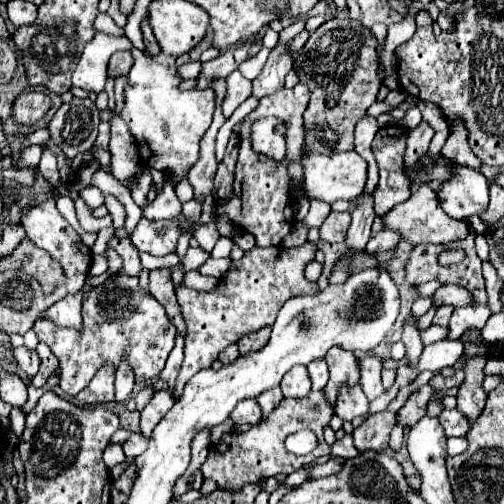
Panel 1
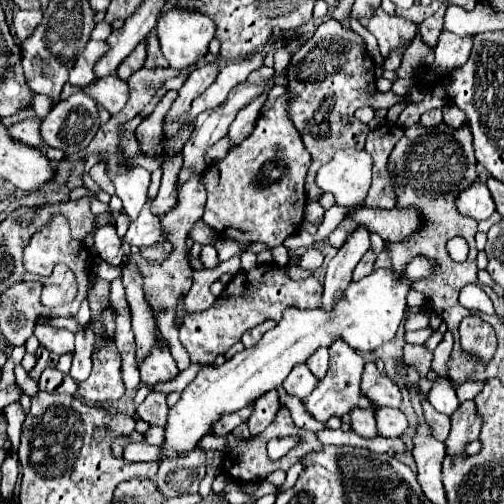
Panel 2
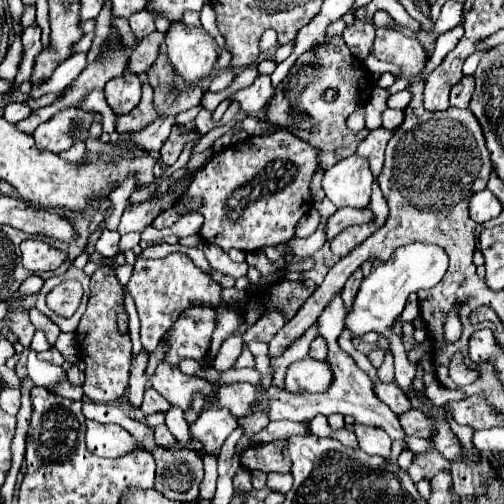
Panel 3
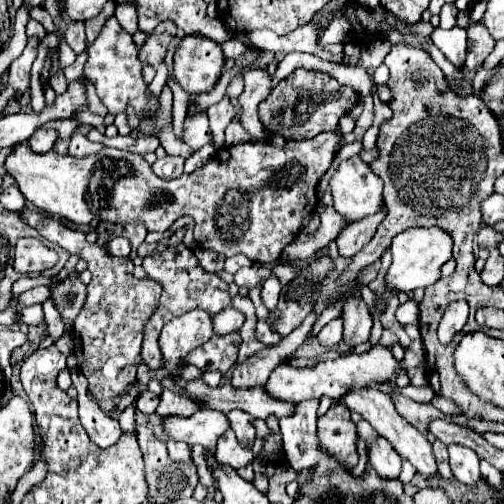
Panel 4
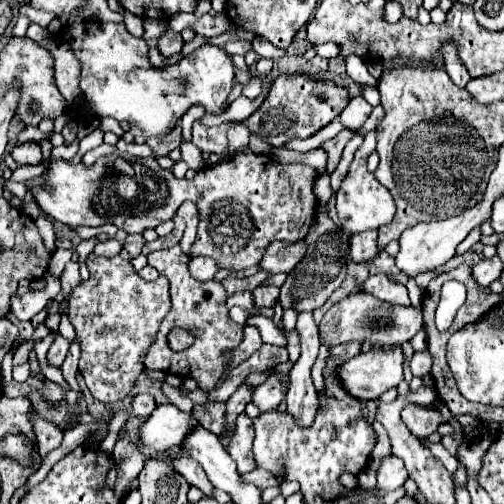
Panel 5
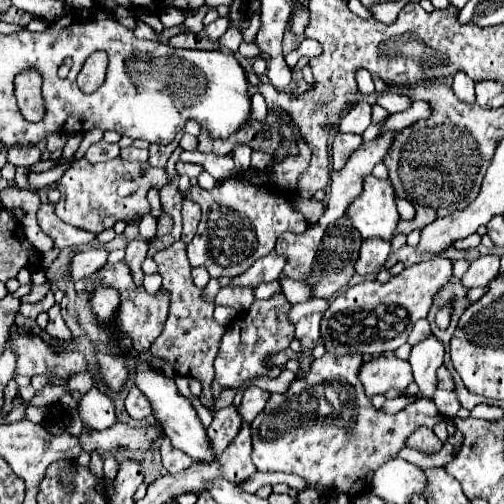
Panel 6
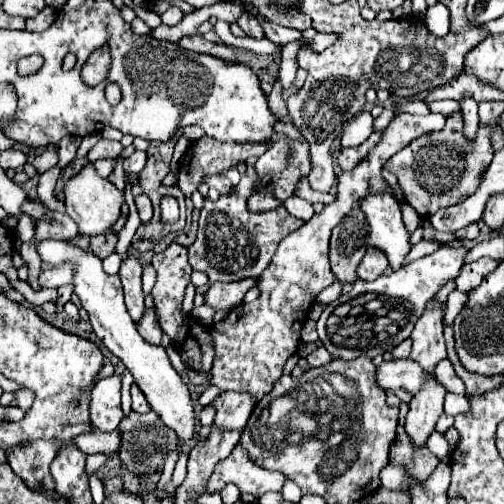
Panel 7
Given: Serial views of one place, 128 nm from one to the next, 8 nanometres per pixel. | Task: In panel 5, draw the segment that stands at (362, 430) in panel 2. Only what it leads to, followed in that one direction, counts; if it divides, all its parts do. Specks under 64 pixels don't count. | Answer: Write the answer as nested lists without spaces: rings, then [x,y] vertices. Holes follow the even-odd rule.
[[[394,454],[386,456],[380,462],[380,468],[378,468],[378,488],[380,490],[396,490],[406,482],[406,478],[408,478],[408,472],[404,468],[404,462],[396,458]]]

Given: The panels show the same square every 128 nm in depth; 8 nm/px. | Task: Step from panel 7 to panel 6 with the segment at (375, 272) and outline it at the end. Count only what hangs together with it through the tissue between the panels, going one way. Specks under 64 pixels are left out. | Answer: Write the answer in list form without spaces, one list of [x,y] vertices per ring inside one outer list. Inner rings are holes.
[[[366,238],[364,246],[360,250],[360,256],[356,260],[356,272],[370,276],[378,272],[386,258],[390,254],[390,240],[380,240],[380,238]]]

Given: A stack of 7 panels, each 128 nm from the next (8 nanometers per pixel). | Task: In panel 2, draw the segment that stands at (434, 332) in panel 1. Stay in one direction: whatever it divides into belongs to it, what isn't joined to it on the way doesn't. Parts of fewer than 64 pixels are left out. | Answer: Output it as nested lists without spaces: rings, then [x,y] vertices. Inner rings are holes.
[[[422,328],[418,332],[406,332],[404,334],[404,340],[408,344],[424,344],[430,338],[430,334],[432,334],[432,328]]]

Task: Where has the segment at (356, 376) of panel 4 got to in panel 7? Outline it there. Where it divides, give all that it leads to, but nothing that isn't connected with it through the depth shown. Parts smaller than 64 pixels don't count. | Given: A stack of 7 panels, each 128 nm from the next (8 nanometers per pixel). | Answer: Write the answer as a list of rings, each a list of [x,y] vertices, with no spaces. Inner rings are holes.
[[[390,360],[376,368],[376,384],[382,390],[406,390],[416,394],[428,380],[428,374],[412,360]],[[222,392],[212,406],[216,408],[214,424],[220,428],[244,428],[248,422],[252,408],[258,400],[252,400],[246,392]]]

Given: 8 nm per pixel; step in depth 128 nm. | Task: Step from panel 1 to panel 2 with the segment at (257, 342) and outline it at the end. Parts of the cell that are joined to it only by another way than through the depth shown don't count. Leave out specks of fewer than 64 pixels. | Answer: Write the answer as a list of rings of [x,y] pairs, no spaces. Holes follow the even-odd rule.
[[[268,320],[268,322],[262,322],[262,324],[258,324],[256,328],[244,332],[244,336],[242,336],[242,344],[244,344],[244,348],[254,346],[254,344],[260,340],[260,336],[264,336],[264,332],[268,332],[268,330],[274,328],[274,326],[276,326],[276,324],[274,324],[272,320]]]

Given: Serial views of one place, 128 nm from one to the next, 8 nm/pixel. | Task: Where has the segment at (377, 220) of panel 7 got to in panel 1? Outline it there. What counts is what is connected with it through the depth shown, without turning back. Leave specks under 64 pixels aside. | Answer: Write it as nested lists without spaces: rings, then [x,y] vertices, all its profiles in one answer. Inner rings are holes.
[[[302,152],[300,164],[304,168],[304,194],[308,200],[322,200],[322,202],[336,202],[336,200],[354,200],[364,192],[366,184],[366,160],[352,152],[336,152],[330,156]]]

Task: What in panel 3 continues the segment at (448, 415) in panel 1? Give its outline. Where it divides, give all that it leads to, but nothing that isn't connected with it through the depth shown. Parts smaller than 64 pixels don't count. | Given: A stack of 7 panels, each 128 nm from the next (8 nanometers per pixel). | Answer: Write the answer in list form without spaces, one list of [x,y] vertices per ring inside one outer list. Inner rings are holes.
[[[418,242],[418,244],[408,244],[408,246],[404,246],[404,248],[398,248],[398,250],[394,252],[394,256],[392,256],[388,262],[376,266],[376,270],[372,270],[370,276],[366,276],[366,278],[362,280],[362,284],[360,284],[356,296],[354,296],[352,308],[350,308],[350,312],[346,314],[344,324],[346,324],[346,328],[350,330],[352,338],[362,338],[366,332],[378,332],[378,334],[382,334],[382,336],[390,342],[390,352],[392,352],[394,358],[396,358],[396,360],[394,360],[394,368],[396,368],[394,380],[396,380],[396,384],[398,384],[398,386],[402,388],[402,392],[408,396],[408,400],[412,402],[412,408],[420,410],[424,416],[428,416],[428,418],[432,420],[432,430],[434,430],[432,440],[434,440],[434,446],[442,452],[442,456],[444,456],[448,462],[450,462],[450,460],[454,462],[454,460],[460,458],[460,448],[462,448],[462,446],[460,446],[460,440],[458,440],[456,434],[450,430],[448,422],[442,420],[442,418],[438,418],[438,414],[432,410],[432,406],[430,406],[430,404],[424,404],[424,402],[420,400],[420,396],[414,392],[412,380],[414,380],[414,376],[416,376],[416,364],[410,362],[408,352],[406,352],[404,346],[402,346],[400,336],[392,332],[394,320],[402,314],[404,306],[408,304],[408,296],[414,294],[414,292],[418,292],[418,290],[436,286],[436,284],[442,280],[446,268],[448,268],[448,254],[446,254],[440,246],[434,246],[434,244],[420,244],[420,242]]]

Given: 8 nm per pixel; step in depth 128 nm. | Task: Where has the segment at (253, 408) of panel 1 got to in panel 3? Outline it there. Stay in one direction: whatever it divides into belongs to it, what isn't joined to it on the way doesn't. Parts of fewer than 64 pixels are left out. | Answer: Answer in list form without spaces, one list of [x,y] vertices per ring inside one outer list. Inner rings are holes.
[[[210,408],[190,426],[190,434],[204,444],[204,452],[216,452],[238,426],[238,418],[226,408]]]

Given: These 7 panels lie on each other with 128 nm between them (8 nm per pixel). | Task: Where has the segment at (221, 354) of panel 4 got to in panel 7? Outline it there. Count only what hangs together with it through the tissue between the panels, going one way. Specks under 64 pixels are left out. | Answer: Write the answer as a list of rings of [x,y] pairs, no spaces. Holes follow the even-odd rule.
[[[172,242],[166,250],[162,250],[160,254],[154,254],[152,264],[158,272],[158,280],[152,288],[152,296],[156,304],[156,316],[160,318],[160,326],[164,334],[170,338],[172,346],[178,350],[184,364],[188,364],[196,372],[200,370],[208,372],[214,360],[214,344],[212,344],[212,332],[210,332],[212,328],[200,324],[192,316],[182,314],[182,300],[184,300],[184,292],[186,292],[186,286],[190,284],[190,274],[192,274],[192,268],[188,264],[188,248]]]

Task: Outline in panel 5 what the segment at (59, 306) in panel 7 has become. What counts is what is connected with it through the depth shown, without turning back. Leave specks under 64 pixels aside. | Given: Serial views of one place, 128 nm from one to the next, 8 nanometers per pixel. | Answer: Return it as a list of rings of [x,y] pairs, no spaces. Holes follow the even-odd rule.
[[[52,332],[52,334],[56,336],[56,340],[54,340],[54,344],[50,346],[50,350],[48,350],[48,354],[46,354],[46,360],[48,360],[48,364],[52,364],[52,366],[56,366],[56,368],[62,368],[62,362],[64,362],[64,358],[66,358],[66,354],[68,354],[70,344],[68,344],[68,340],[66,340],[60,332]]]

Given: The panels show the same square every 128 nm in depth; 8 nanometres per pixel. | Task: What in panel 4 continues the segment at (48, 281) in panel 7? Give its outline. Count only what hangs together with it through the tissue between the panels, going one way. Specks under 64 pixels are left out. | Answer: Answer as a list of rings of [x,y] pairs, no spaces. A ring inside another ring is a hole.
[[[112,238],[110,242],[108,242],[108,246],[110,246],[110,254],[112,256],[130,256],[130,240],[126,240],[126,238]]]

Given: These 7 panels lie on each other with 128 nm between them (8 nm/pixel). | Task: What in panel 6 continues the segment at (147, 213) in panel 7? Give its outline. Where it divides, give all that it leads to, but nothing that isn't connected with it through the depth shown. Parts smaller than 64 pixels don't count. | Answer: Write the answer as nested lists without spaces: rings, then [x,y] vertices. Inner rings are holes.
[[[146,214],[144,220],[140,220],[138,228],[140,228],[140,236],[142,236],[144,240],[152,240],[154,234],[156,234],[156,220],[154,220],[150,214]]]

